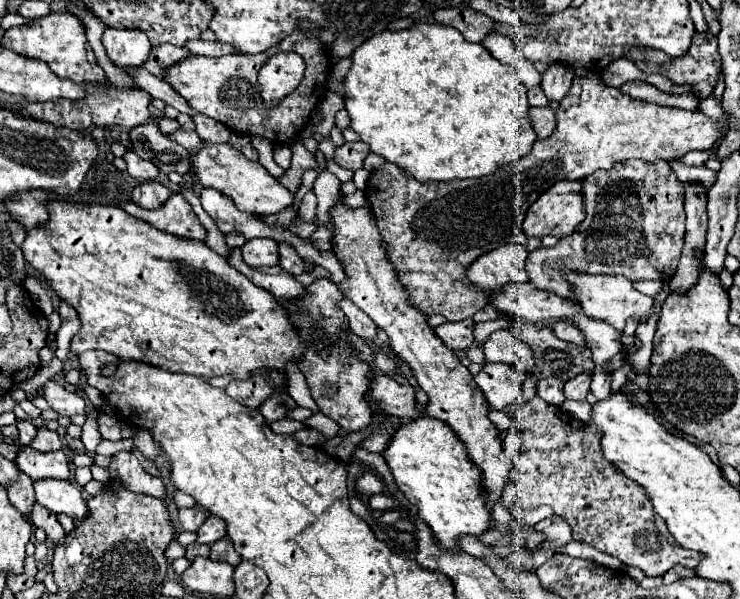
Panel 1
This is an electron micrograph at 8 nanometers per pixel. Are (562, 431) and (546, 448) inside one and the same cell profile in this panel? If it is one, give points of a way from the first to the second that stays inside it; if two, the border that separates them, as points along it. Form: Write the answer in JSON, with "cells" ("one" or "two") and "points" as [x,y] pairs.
{"cells":"one","points":[[555,442]]}

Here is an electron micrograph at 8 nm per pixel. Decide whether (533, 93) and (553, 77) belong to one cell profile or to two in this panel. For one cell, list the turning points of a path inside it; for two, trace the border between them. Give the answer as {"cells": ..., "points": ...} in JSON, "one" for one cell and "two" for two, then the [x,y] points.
{"cells":"two","points":[[538,82],[541,86],[541,89],[545,92],[546,98],[549,99],[549,101],[552,104]]}

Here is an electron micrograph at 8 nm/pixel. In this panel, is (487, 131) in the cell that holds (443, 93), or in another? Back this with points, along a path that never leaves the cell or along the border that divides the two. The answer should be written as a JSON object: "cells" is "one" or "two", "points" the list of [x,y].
{"cells":"one","points":[[464,112]]}

